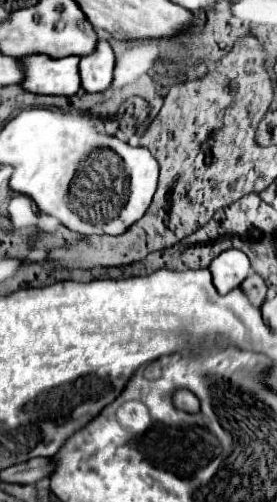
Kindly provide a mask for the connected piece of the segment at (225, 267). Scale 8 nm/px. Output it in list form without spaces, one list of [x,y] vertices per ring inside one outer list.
[[[225,250],[221,252],[209,266],[213,274],[213,284],[221,294],[237,288],[251,272],[249,258],[241,250]]]

